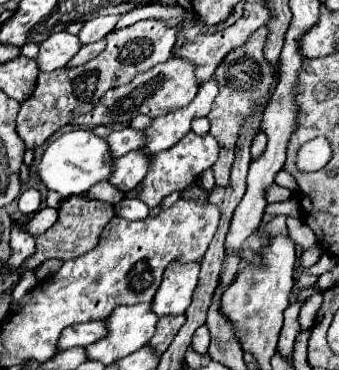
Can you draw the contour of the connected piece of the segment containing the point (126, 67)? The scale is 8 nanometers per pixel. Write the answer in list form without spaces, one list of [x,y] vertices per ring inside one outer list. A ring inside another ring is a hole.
[[[143,20],[129,28],[113,30],[107,36],[107,48],[91,62],[77,68],[41,72],[35,94],[31,94],[31,98],[21,104],[17,116],[17,132],[25,142],[25,148],[35,150],[43,146],[47,138],[59,128],[67,126],[73,118],[93,110],[107,90],[129,84],[139,72],[147,72],[155,64],[165,62],[171,56],[177,32],[179,30],[169,28],[159,20]]]

